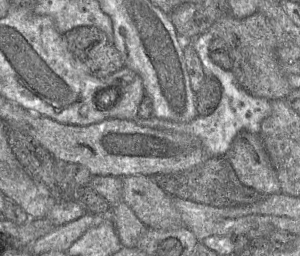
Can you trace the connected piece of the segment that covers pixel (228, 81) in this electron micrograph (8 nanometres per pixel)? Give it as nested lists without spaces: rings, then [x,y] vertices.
[[[209,30],[192,40],[192,47],[196,51],[204,71],[205,76],[215,76],[221,84],[221,98],[216,110],[208,116],[197,116],[188,123],[179,123],[167,119],[150,117],[148,119],[136,119],[141,126],[151,127],[161,130],[170,130],[186,133],[197,137],[207,157],[226,157],[234,137],[242,130],[259,134],[262,121],[271,114],[271,101],[262,97],[255,97],[243,90],[231,70],[225,70],[212,61],[209,56],[209,46],[213,40],[213,35]]]

